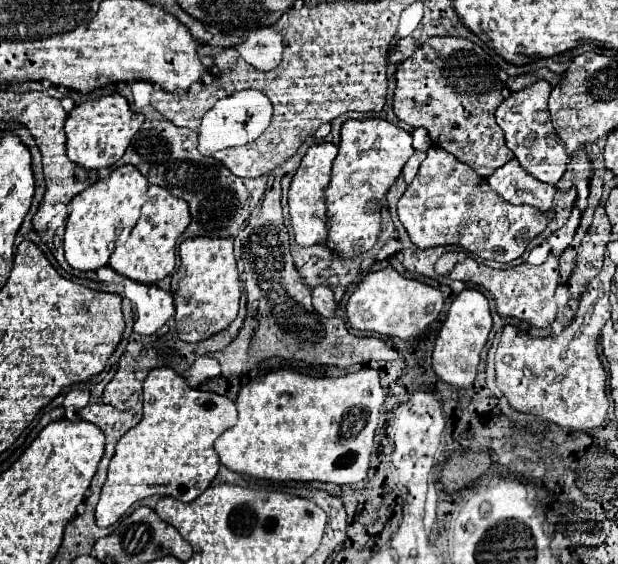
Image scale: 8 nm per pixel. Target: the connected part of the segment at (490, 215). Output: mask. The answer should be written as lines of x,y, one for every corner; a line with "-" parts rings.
442,147
428,149
428,157
420,165
418,175
398,201
398,217
416,247
428,249
438,245
460,245
478,257
498,263
518,259
530,239
546,229
552,215
554,211
542,215
542,211
534,211
532,207
508,203
494,193
476,171
462,165
462,161

